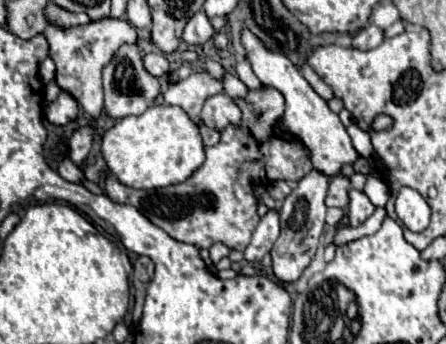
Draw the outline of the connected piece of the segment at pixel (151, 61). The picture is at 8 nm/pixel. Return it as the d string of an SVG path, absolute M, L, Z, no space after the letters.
M150 52L142 58L144 62L144 68L154 76L154 78L162 78L168 74L170 66L168 66L168 60L164 54L158 54L158 52Z

